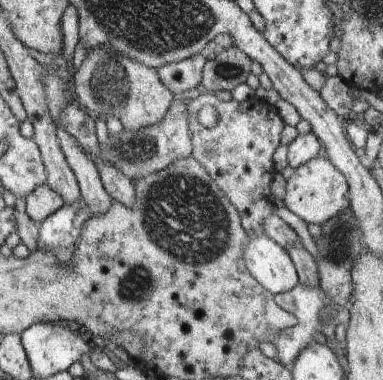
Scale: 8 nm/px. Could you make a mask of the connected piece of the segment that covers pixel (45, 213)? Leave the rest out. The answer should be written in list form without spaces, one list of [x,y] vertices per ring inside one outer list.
[[[47,184],[38,186],[30,196],[25,198],[26,214],[32,222],[38,225],[55,214],[62,206],[65,206],[62,196],[54,192]]]

